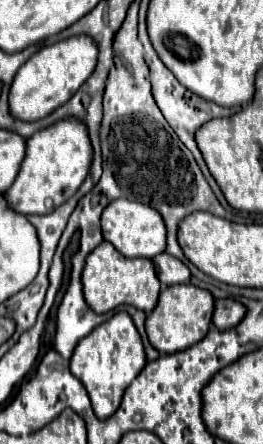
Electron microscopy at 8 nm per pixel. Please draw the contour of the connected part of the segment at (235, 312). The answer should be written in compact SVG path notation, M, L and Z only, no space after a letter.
M224 298L224 300L216 300L214 302L214 316L212 316L212 324L218 330L228 330L234 328L246 314L246 308L232 300L232 298Z

